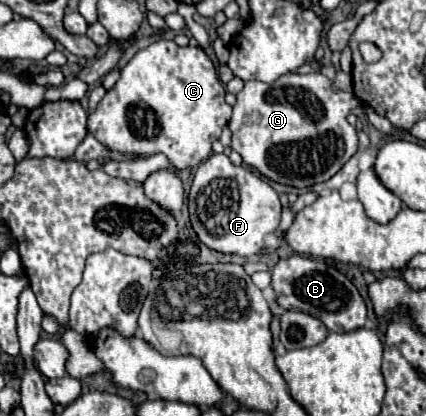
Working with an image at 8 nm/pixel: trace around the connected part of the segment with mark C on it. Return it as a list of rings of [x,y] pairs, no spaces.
[[[157,40],[145,50],[139,50],[127,66],[121,70],[119,80],[97,108],[87,118],[89,132],[111,150],[119,152],[137,152],[145,158],[163,152],[177,170],[193,168],[199,162],[207,160],[213,150],[211,144],[221,136],[223,126],[227,126],[231,116],[231,106],[225,102],[225,88],[217,80],[217,72],[209,56],[197,46],[177,46],[173,40]]]

